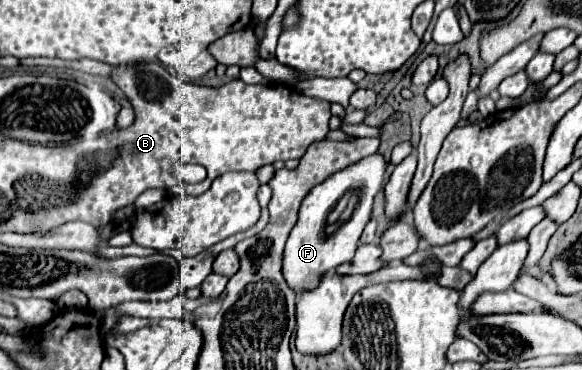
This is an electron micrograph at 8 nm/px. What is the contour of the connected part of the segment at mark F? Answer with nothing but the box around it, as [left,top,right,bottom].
[283,154,385,294]

